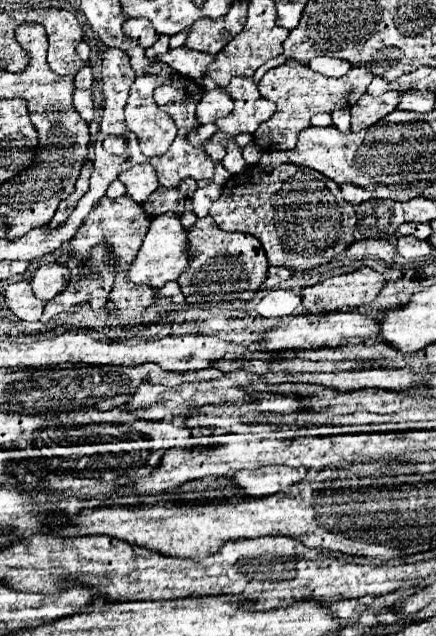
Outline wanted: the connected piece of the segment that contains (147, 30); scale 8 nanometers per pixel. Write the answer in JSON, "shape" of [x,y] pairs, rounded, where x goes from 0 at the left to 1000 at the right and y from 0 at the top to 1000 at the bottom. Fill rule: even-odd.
{"shape":[[[294,30],[280,39],[280,49],[284,49],[289,58],[307,61],[330,77],[339,77],[349,68],[362,64],[362,52],[353,49],[353,42],[344,39],[344,33],[335,33],[335,30]]]}

